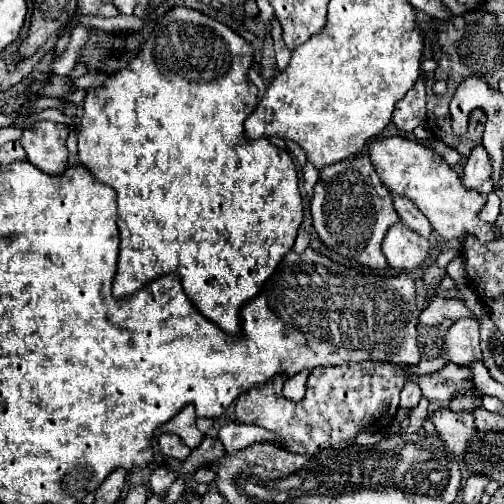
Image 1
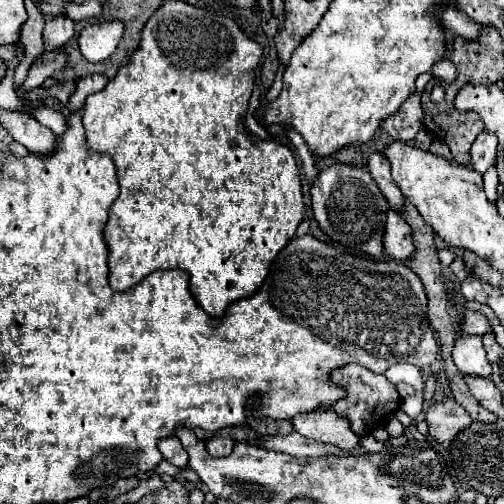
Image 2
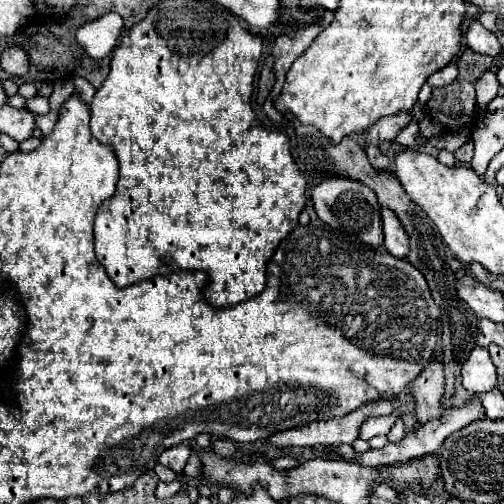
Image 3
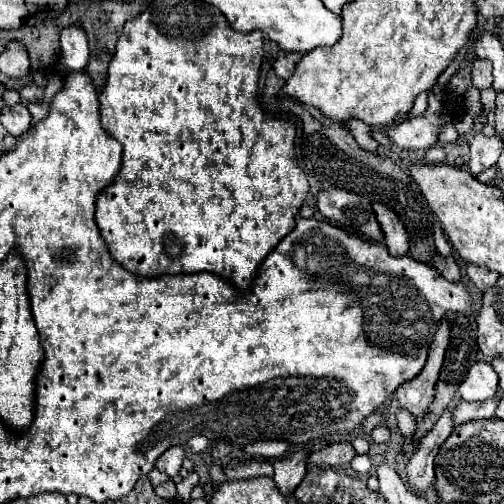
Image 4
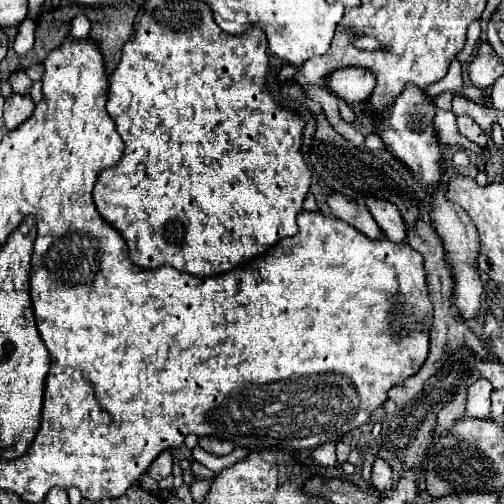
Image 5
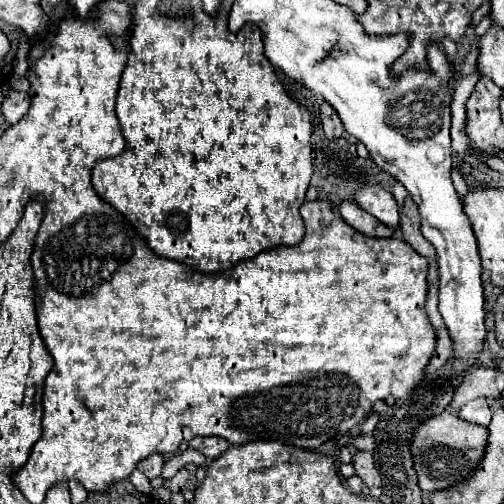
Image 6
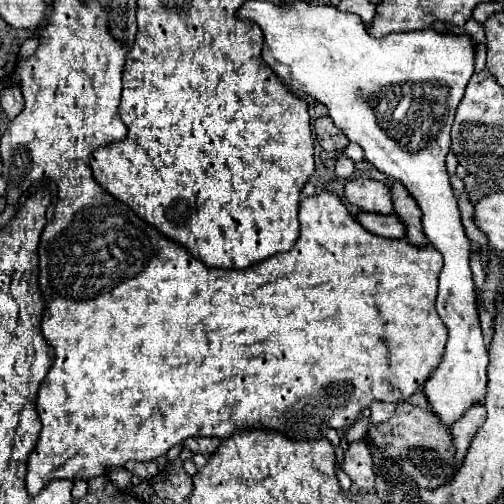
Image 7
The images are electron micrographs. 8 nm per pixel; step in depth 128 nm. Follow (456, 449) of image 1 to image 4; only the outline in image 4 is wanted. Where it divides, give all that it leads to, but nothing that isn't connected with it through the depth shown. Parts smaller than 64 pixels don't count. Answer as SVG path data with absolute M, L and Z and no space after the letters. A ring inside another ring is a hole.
M444 316L442 324L436 330L434 340L430 344L426 366L422 368L422 372L416 378L412 378L410 382L404 382L392 394L394 400L400 404L400 408L408 410L414 416L420 416L426 412L426 408L430 406L430 402L434 398L434 388L438 382L438 374L440 374L448 344L450 344L450 320Z

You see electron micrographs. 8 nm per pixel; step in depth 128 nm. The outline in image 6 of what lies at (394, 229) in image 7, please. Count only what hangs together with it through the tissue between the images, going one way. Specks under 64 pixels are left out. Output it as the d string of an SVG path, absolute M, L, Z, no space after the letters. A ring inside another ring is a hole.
M344 200L340 204L340 214L352 228L356 228L358 232L368 234L372 238L390 238L394 234L392 228L388 228L386 224L382 224L380 220L376 220L374 216L370 216L368 212L364 212L358 204L354 204L350 200Z

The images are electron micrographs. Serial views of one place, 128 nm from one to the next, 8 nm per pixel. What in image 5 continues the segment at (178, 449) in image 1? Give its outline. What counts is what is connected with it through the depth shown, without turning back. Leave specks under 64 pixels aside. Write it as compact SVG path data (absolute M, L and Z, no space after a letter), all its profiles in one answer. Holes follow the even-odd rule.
M166 450L166 452L162 452L162 454L150 464L148 474L150 474L154 480L162 480L162 478L166 478L170 472L172 472L172 454Z

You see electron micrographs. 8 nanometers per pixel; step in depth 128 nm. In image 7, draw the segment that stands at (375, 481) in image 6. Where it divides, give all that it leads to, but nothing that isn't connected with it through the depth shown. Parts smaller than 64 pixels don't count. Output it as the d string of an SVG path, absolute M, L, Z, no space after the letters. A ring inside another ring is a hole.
M364 440L352 442L348 446L348 450L344 452L344 460L340 464L340 468L350 476L350 480L358 486L358 488L374 488L374 472L372 472L372 456L370 450L366 446Z

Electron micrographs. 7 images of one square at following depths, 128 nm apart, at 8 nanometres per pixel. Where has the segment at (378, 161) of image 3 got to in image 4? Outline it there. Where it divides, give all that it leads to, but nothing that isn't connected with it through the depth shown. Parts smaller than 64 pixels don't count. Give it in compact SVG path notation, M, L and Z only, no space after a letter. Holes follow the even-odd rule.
M354 118L354 120L348 120L348 130L352 132L352 136L356 138L356 142L358 142L360 146L364 146L364 148L370 150L370 152L376 152L378 144L376 144L376 140L372 140L372 136L370 136L370 126L366 126L364 122L360 122L358 118Z

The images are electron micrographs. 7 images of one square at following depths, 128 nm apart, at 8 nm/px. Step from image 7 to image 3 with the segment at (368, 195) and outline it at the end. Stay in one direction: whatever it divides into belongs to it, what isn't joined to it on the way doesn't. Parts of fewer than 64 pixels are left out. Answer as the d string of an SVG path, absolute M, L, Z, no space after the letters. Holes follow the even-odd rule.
M382 208L382 230L384 230L386 250L396 258L406 258L406 254L410 250L408 234L404 232L398 216L388 208Z

